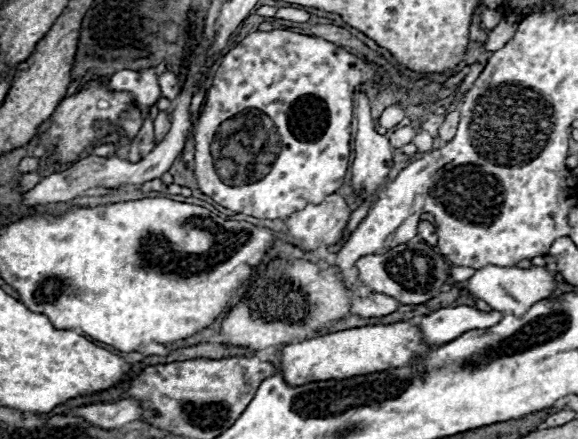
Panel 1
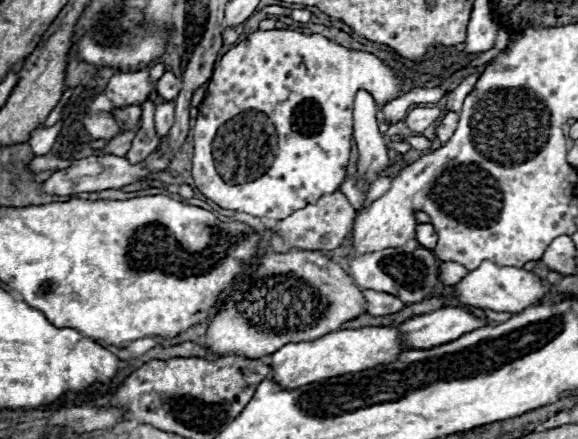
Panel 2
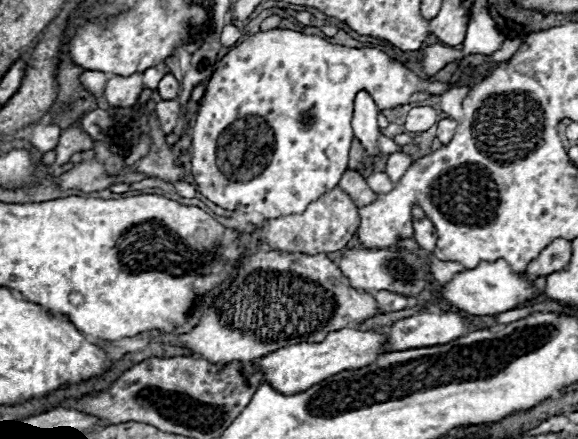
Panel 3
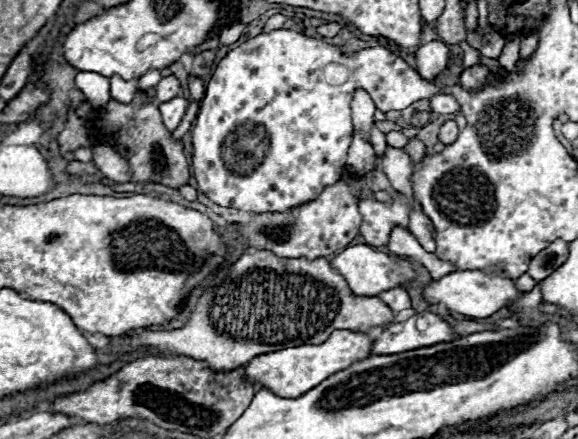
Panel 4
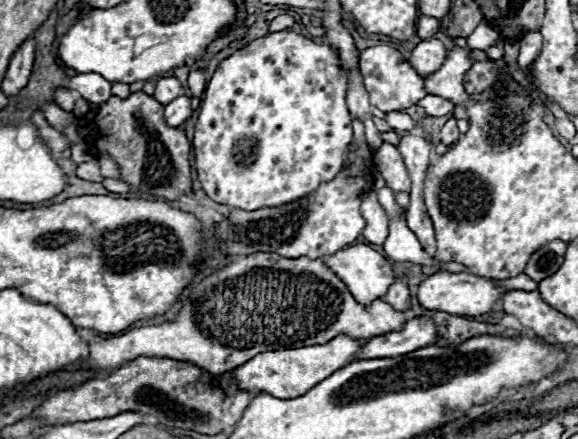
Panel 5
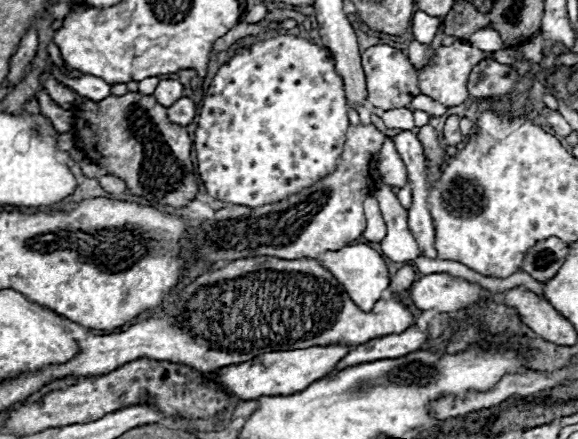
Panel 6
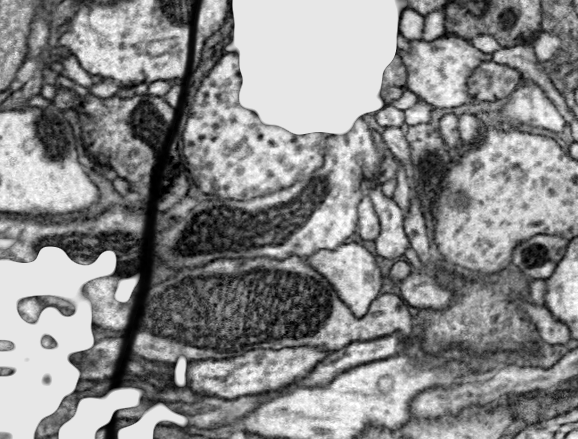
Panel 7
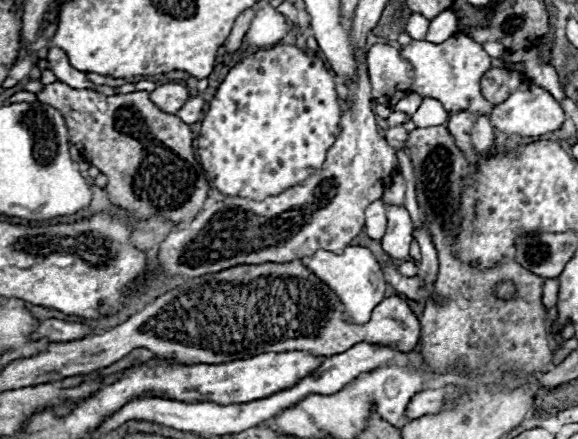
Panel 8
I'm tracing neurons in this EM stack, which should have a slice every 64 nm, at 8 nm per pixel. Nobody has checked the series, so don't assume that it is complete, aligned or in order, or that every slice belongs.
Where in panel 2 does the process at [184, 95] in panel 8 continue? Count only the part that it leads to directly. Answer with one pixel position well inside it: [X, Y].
[169, 87]

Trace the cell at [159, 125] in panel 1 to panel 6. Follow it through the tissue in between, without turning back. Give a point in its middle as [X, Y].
[183, 113]

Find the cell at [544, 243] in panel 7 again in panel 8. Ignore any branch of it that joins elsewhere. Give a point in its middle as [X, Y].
[546, 254]

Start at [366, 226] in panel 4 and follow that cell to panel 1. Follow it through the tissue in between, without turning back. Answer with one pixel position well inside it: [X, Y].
[500, 193]

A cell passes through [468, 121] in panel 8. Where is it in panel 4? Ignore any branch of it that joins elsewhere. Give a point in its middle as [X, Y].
[448, 132]

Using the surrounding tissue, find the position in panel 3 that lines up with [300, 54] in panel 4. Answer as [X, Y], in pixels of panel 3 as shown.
[300, 54]

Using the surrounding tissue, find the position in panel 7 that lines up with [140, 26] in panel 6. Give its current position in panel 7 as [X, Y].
[151, 29]

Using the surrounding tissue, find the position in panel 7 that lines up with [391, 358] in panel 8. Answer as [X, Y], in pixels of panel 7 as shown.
[385, 357]

